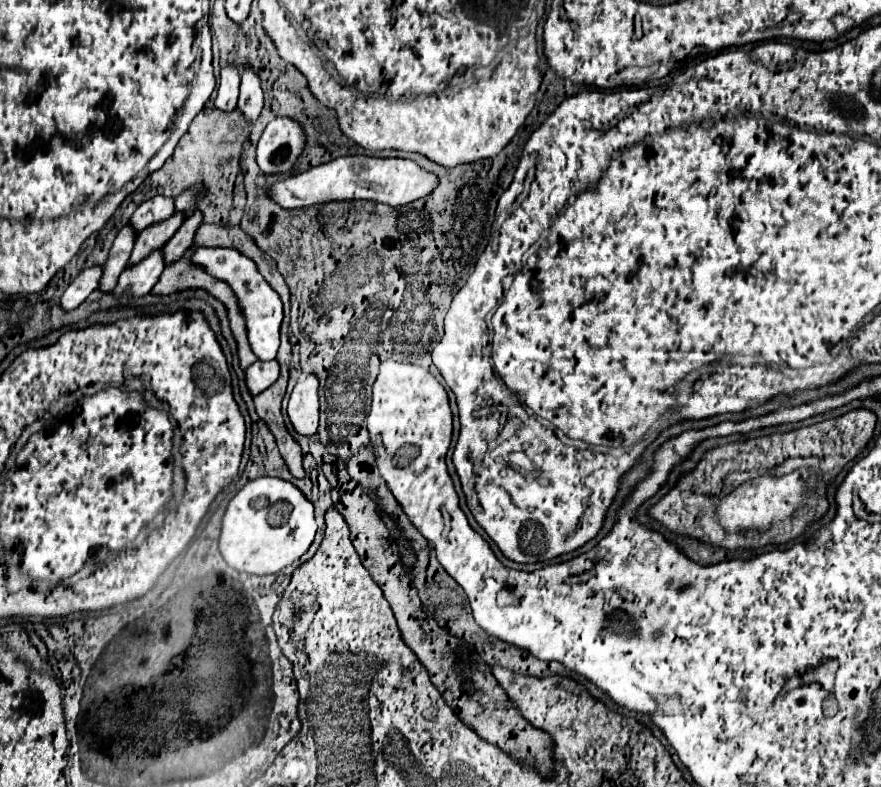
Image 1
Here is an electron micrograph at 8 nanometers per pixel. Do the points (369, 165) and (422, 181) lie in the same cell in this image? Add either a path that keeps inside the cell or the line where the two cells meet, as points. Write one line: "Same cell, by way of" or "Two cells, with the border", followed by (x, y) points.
Same cell, by way of (396, 176)

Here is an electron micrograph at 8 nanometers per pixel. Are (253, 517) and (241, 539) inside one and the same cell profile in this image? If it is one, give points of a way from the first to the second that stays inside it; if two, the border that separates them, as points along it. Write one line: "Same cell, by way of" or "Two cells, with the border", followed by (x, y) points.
Same cell, by way of (248, 528)

